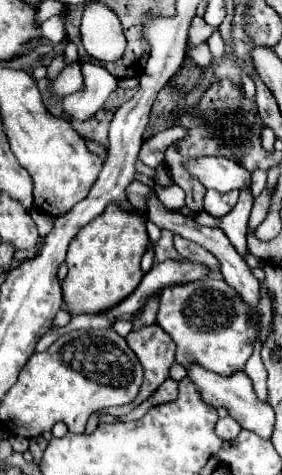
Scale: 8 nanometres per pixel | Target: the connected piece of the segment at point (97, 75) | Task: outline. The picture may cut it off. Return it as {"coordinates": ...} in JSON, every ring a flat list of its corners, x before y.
{"coordinates":[[83,64,83,76,85,88,63,98,63,114,69,116,69,120,85,122,93,118,109,94,117,88,117,78,113,78,103,66]]}

